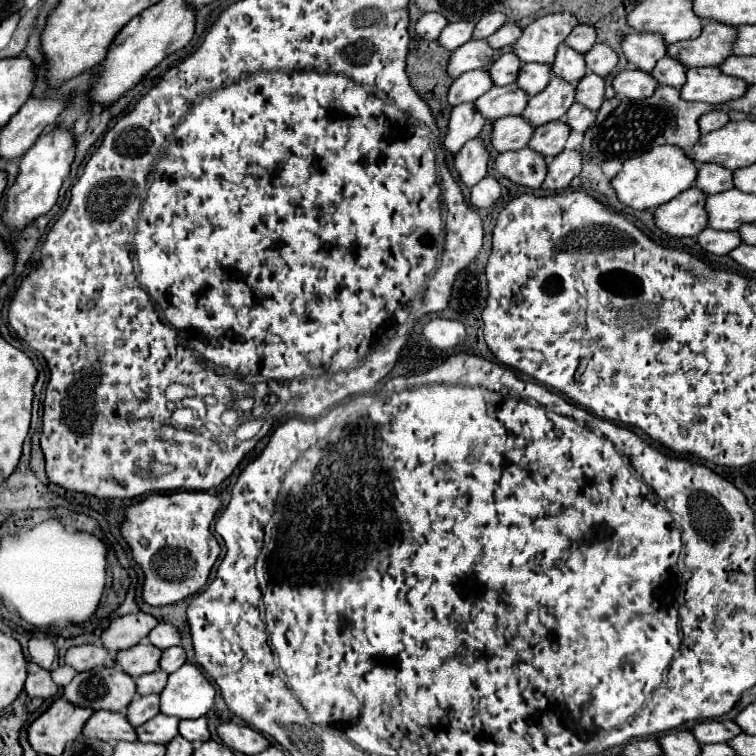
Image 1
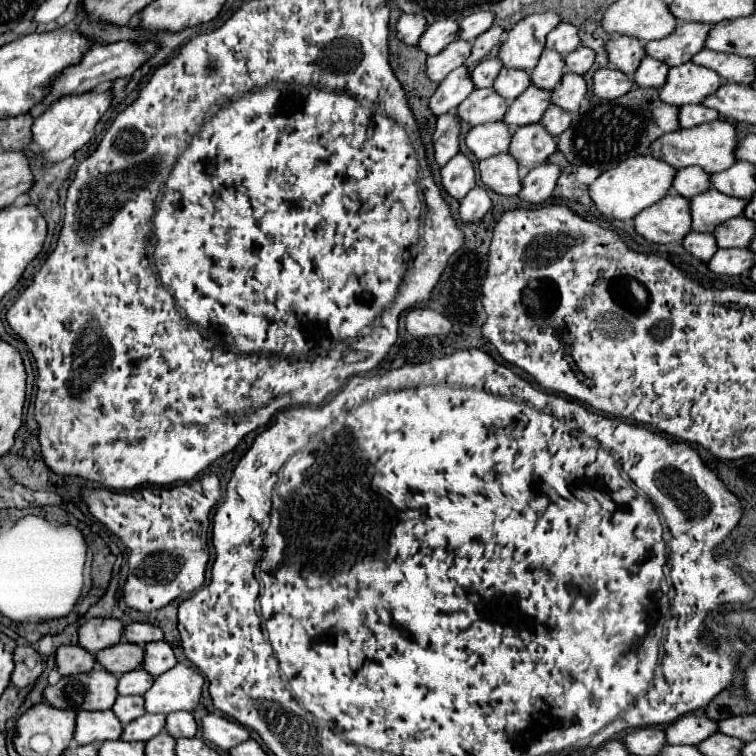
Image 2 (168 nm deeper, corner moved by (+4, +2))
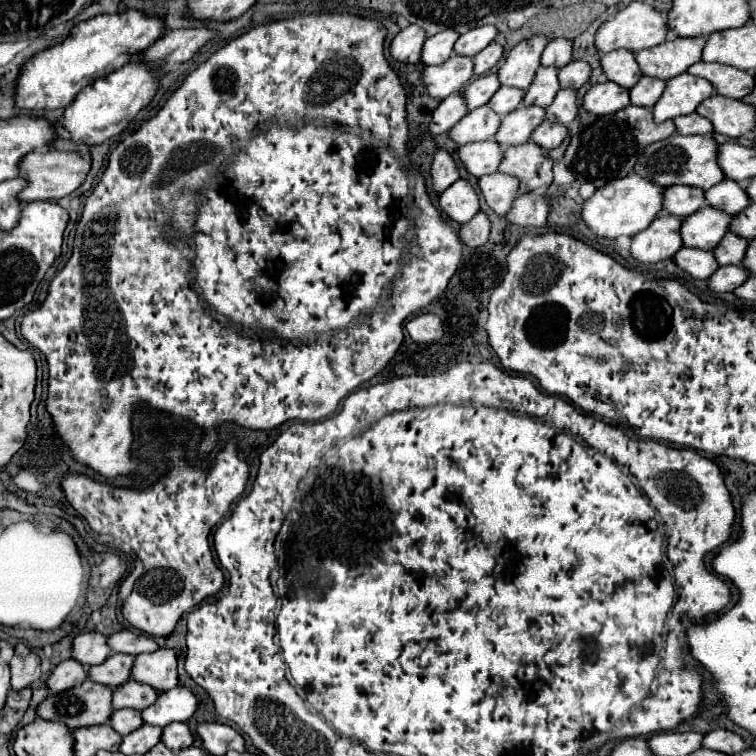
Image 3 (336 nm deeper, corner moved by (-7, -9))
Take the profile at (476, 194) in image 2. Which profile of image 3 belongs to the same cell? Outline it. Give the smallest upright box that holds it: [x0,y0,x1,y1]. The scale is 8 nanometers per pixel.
[459,212,491,248]

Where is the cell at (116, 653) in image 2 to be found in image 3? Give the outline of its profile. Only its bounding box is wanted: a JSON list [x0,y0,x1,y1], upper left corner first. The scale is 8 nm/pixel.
[89,654,135,686]

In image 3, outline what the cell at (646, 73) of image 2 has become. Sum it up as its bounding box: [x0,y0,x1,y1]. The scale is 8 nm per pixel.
[631,76,667,106]

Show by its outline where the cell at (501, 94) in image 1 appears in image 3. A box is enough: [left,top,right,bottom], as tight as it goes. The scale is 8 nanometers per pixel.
[449,106,501,144]

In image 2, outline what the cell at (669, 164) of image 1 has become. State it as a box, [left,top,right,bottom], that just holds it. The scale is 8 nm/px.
[588,155,676,221]

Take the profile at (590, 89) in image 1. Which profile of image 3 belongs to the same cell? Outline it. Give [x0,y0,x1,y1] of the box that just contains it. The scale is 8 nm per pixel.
[547,88,579,124]

